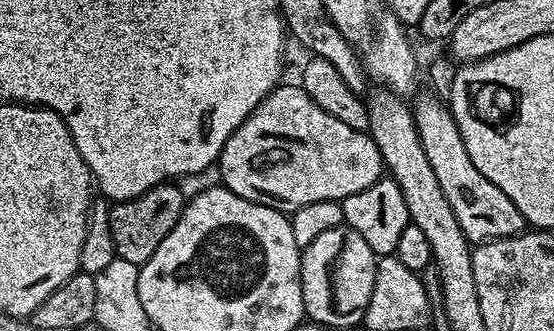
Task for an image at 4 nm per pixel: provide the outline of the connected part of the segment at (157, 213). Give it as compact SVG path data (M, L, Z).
M177 183L156 185L143 195L139 195L130 201L116 202L109 210L109 222L111 223L111 239L115 239L115 251L118 257L127 259L127 263L135 263L141 266L155 255L155 247L167 239L171 227L179 223L179 215L183 215L186 198L180 191Z

